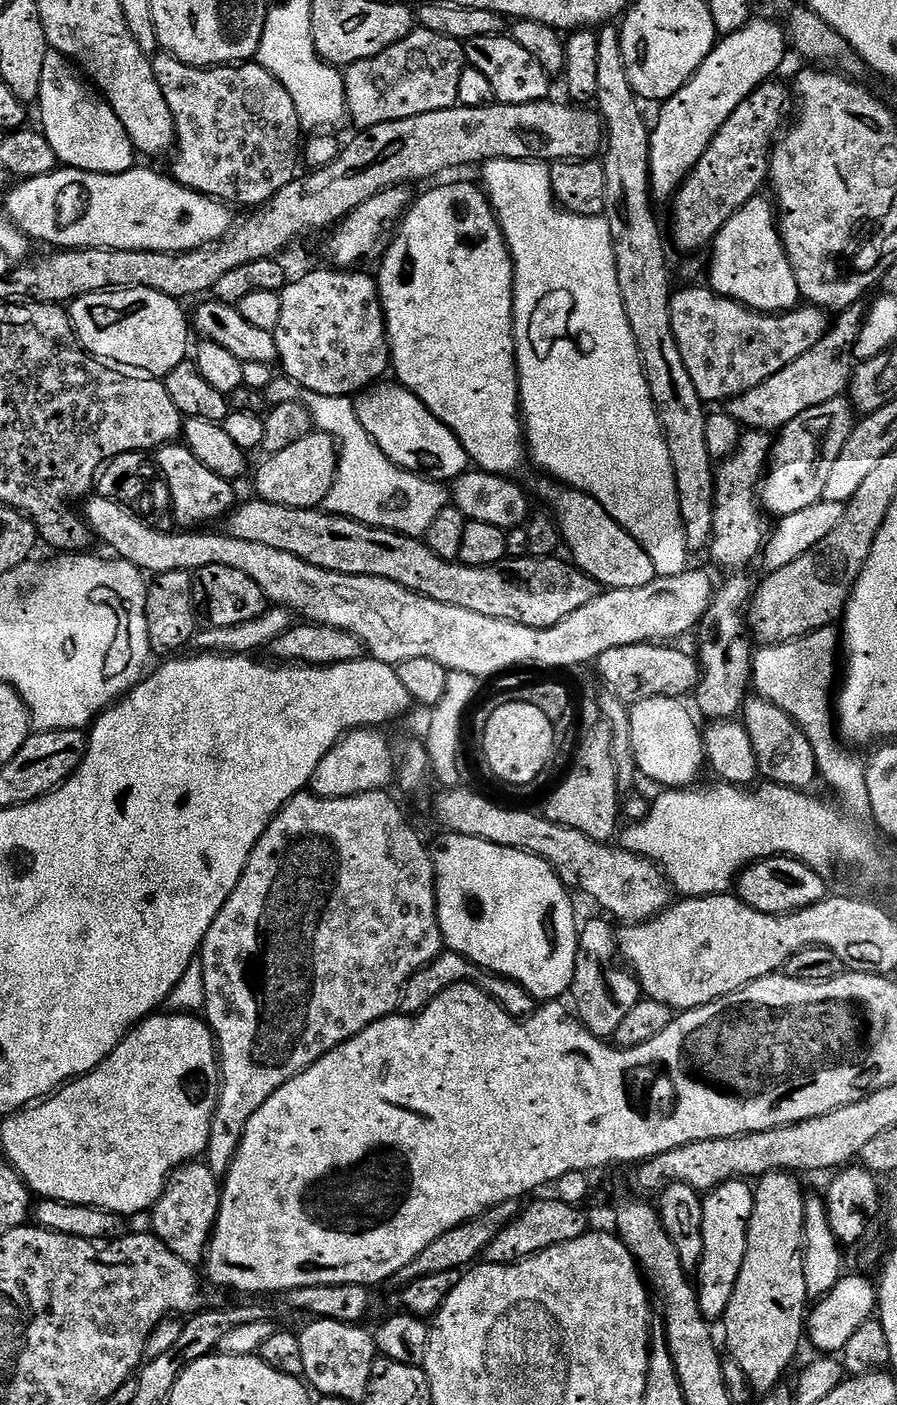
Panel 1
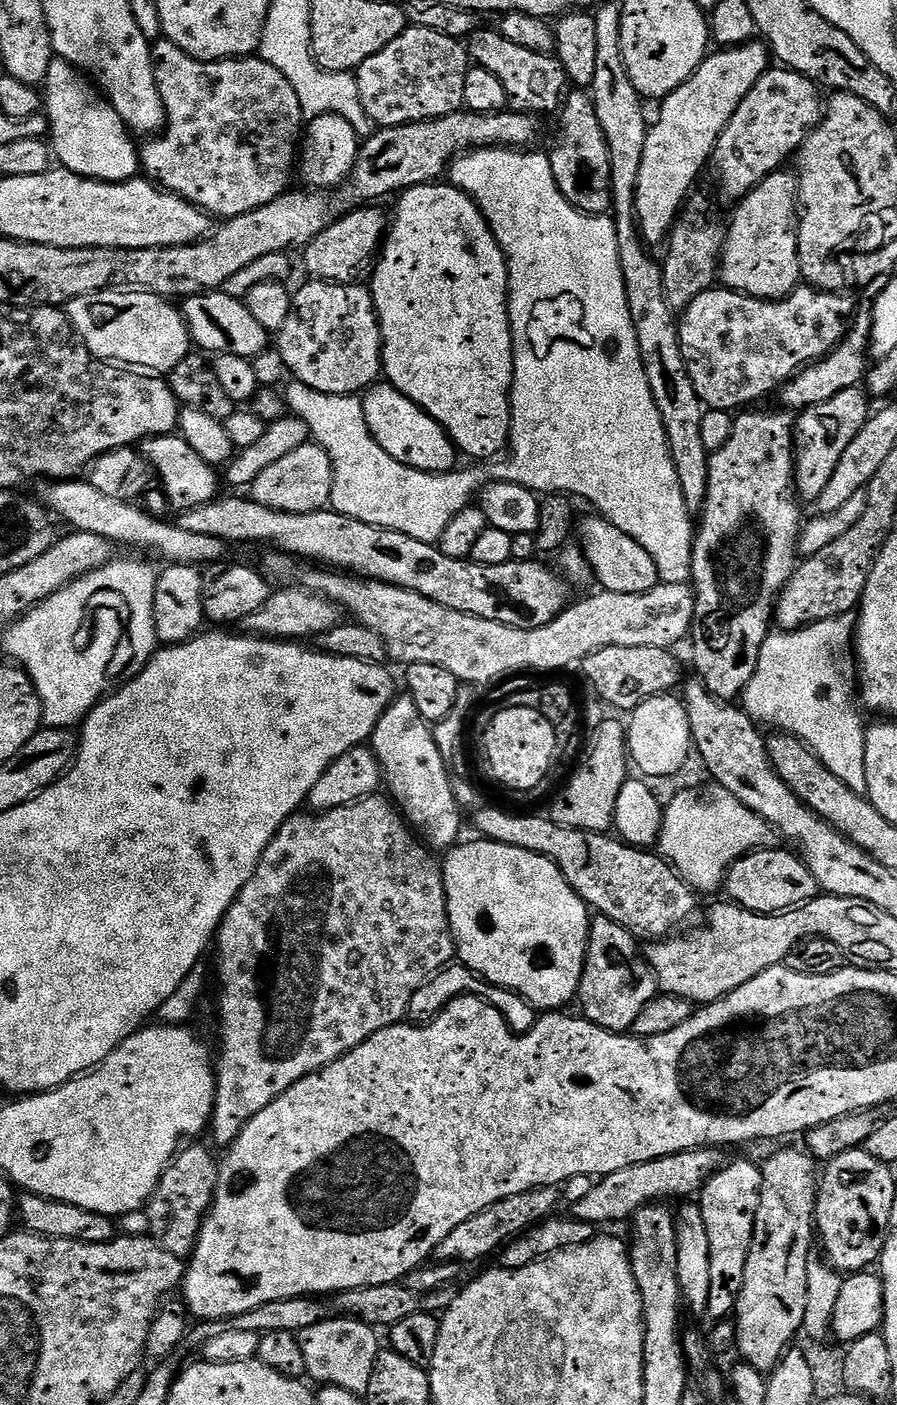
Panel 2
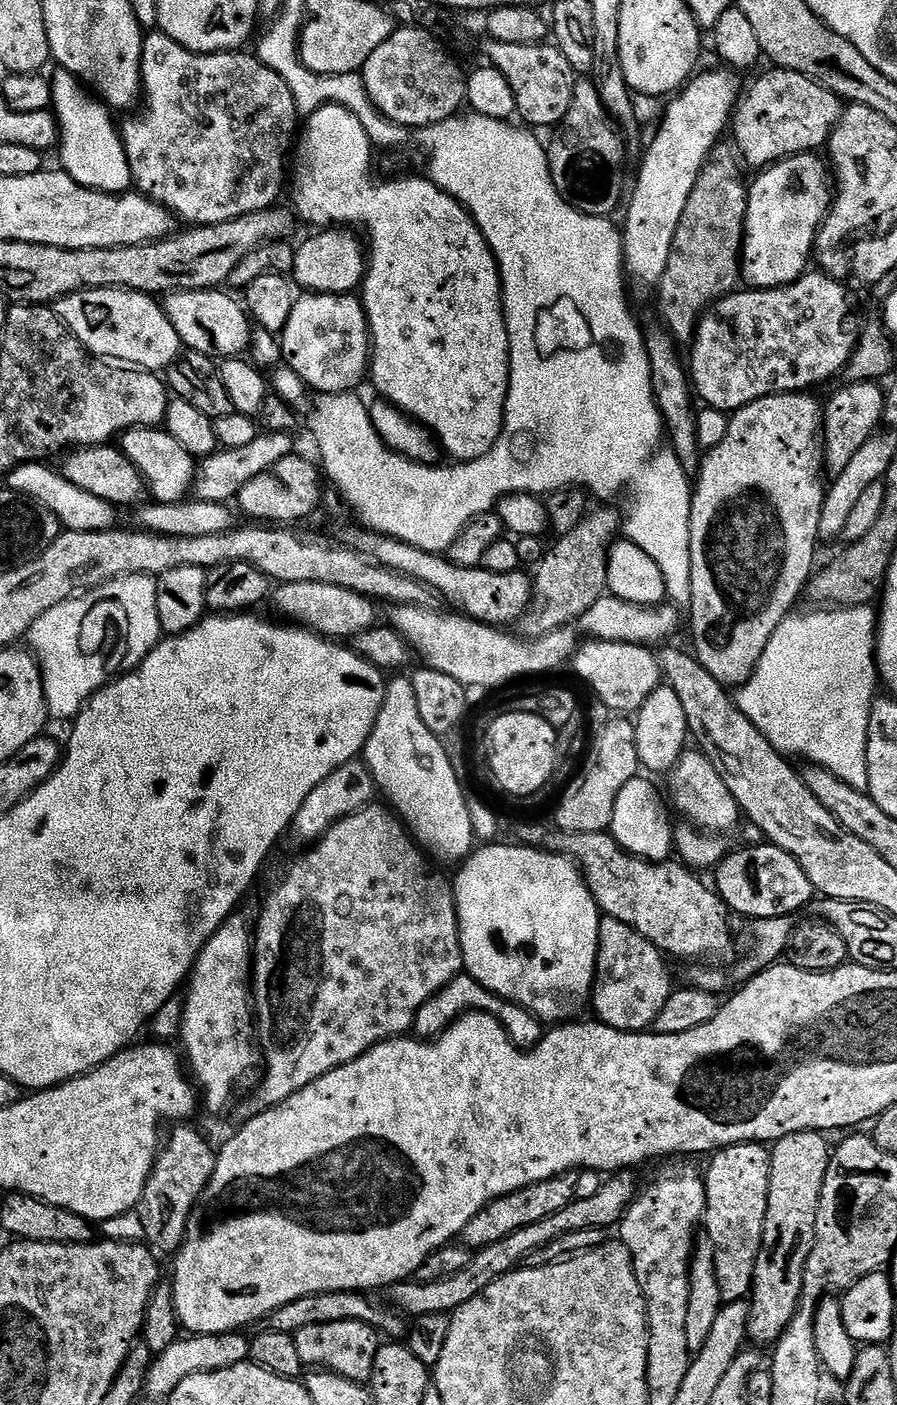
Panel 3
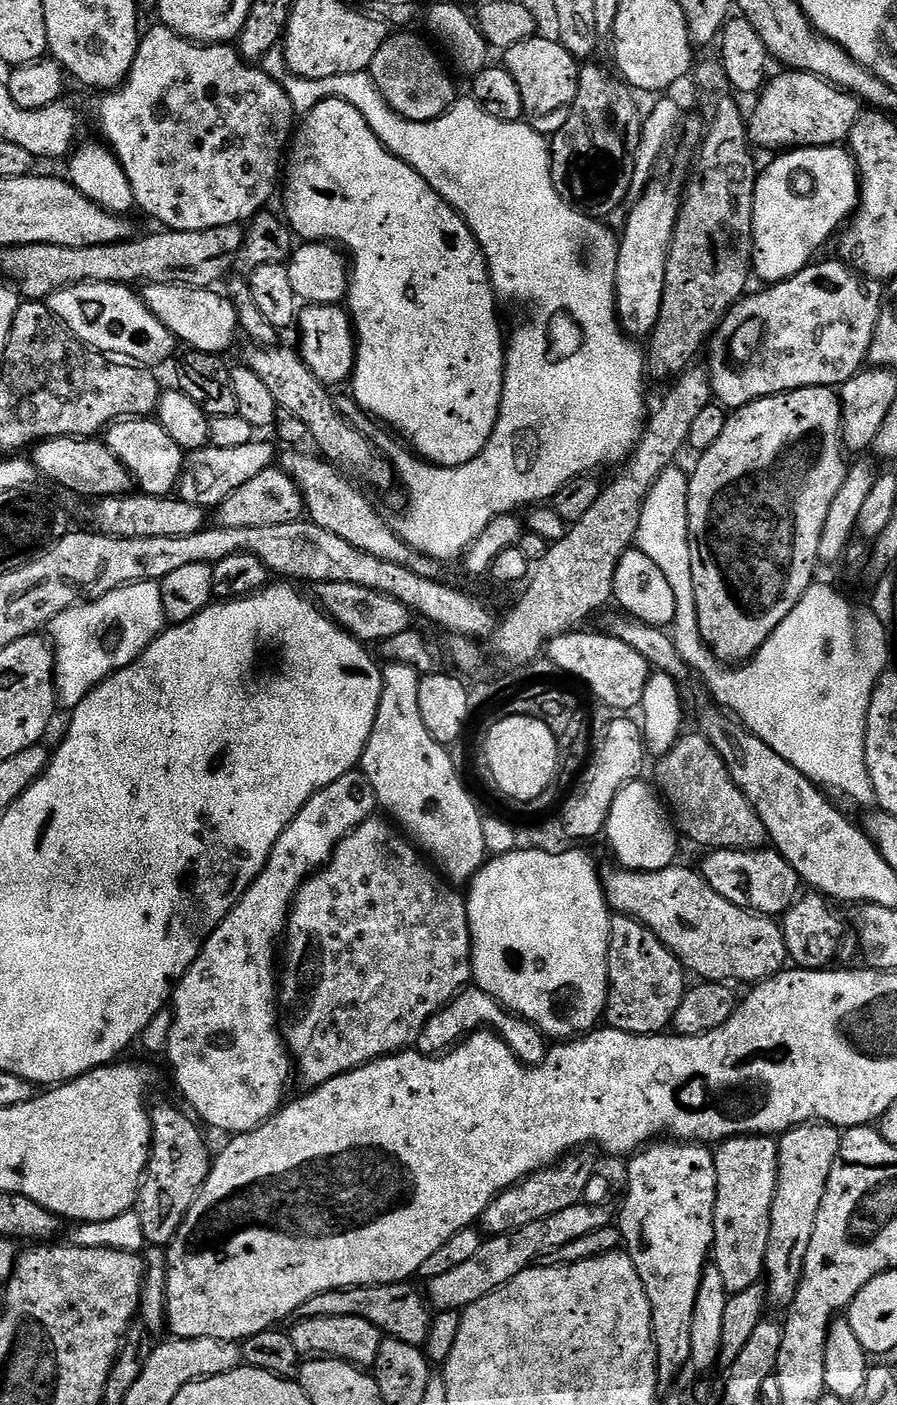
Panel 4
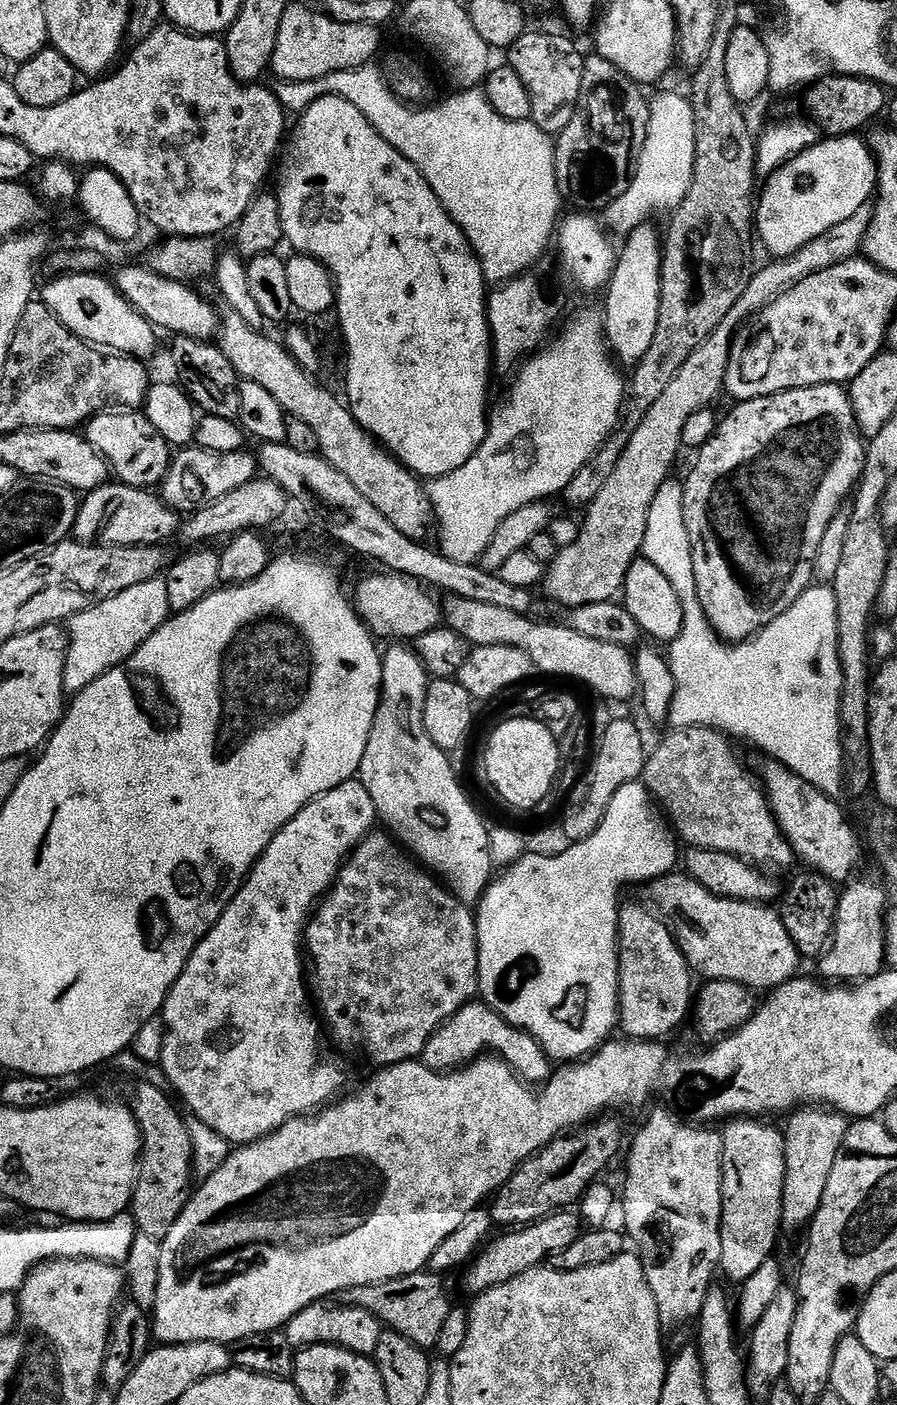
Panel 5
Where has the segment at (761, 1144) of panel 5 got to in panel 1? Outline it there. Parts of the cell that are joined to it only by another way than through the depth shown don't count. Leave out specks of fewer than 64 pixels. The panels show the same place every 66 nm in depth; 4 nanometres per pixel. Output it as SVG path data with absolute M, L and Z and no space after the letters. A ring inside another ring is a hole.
M747 1179L731 1180L703 1197L702 1206L702 1258L700 1267L694 1276L696 1293L702 1314L710 1322L723 1321L726 1306L730 1306L730 1298L734 1298L734 1286L738 1286L738 1274L742 1274L742 1262L748 1249L748 1223L754 1210L756 1193Z

